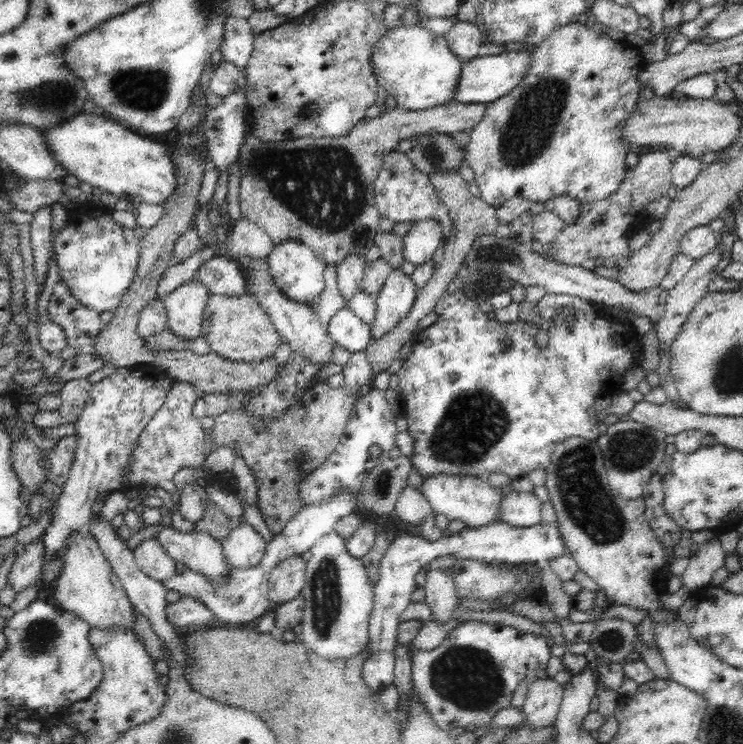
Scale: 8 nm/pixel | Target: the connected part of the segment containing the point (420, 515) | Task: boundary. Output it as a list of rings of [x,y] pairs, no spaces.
[[[406,485],[398,495],[395,506],[396,517],[408,525],[420,526],[426,516],[434,518],[434,510],[420,489]]]

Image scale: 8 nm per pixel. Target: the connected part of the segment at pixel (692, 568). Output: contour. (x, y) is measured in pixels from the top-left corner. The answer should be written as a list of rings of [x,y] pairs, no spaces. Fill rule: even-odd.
[[[720,537],[705,542],[689,557],[689,564],[682,574],[682,587],[688,592],[701,592],[711,586],[714,572],[724,568],[724,559],[727,553],[722,549]]]

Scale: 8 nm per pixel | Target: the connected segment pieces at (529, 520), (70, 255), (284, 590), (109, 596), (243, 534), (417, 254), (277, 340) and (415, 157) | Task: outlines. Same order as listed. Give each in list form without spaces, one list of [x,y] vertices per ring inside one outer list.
[[[513,489],[501,502],[499,522],[514,528],[529,528],[542,522],[542,502],[532,492]]]
[[[84,202],[68,214],[64,226],[51,241],[58,274],[74,298],[94,312],[114,311],[139,266],[141,239],[136,230],[116,223],[111,209]]]
[[[292,556],[282,560],[270,576],[269,598],[273,607],[288,602],[301,594],[305,586],[307,560]]]
[[[86,527],[86,528],[82,528],[80,530],[76,530],[76,532],[72,532],[72,534],[70,534],[70,536],[68,536],[68,538],[66,538],[66,548],[68,550],[66,550],[66,554],[64,554],[64,557],[63,557],[64,570],[62,570],[62,572],[60,572],[60,576],[58,576],[58,580],[56,580],[56,584],[53,586],[54,590],[51,590],[52,591],[52,600],[56,600],[57,606],[62,607],[64,611],[71,612],[72,614],[75,614],[77,617],[81,617],[81,619],[84,620],[84,622],[88,623],[91,627],[102,628],[102,629],[115,629],[116,627],[120,627],[120,629],[132,629],[132,631],[134,631],[134,633],[135,633],[135,630],[133,630],[133,626],[134,626],[133,618],[135,617],[135,612],[136,612],[135,607],[131,603],[131,600],[128,598],[128,595],[124,591],[124,588],[121,586],[120,580],[118,579],[118,576],[116,576],[116,574],[114,573],[114,570],[112,569],[111,564],[106,560],[105,555],[102,553],[102,550],[100,549],[98,542],[95,540],[95,538],[91,534],[91,532],[88,530],[88,528]]]
[[[248,523],[236,525],[221,542],[224,557],[233,568],[254,568],[266,552],[264,538]]]
[[[436,219],[415,222],[403,237],[402,257],[415,266],[428,262],[442,242],[442,227]]]
[[[248,294],[210,295],[201,327],[201,336],[209,344],[211,352],[234,362],[249,363],[264,360],[274,355],[283,341],[269,315],[256,299]]]
[[[424,134],[424,136],[414,136],[411,139],[412,148],[407,155],[410,161],[414,164],[417,170],[423,174],[430,176],[434,172],[456,172],[462,166],[466,149],[462,150],[457,145],[457,140],[454,140],[452,134]]]

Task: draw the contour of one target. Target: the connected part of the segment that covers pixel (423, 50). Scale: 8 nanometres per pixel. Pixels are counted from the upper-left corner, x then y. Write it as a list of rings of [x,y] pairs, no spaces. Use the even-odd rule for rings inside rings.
[[[404,26],[389,29],[387,34],[374,44],[372,52],[372,69],[380,86],[394,98],[398,108],[421,111],[446,104],[454,100],[454,90],[462,76],[462,62],[450,51],[450,46],[444,35],[437,36],[430,29],[415,26]]]

